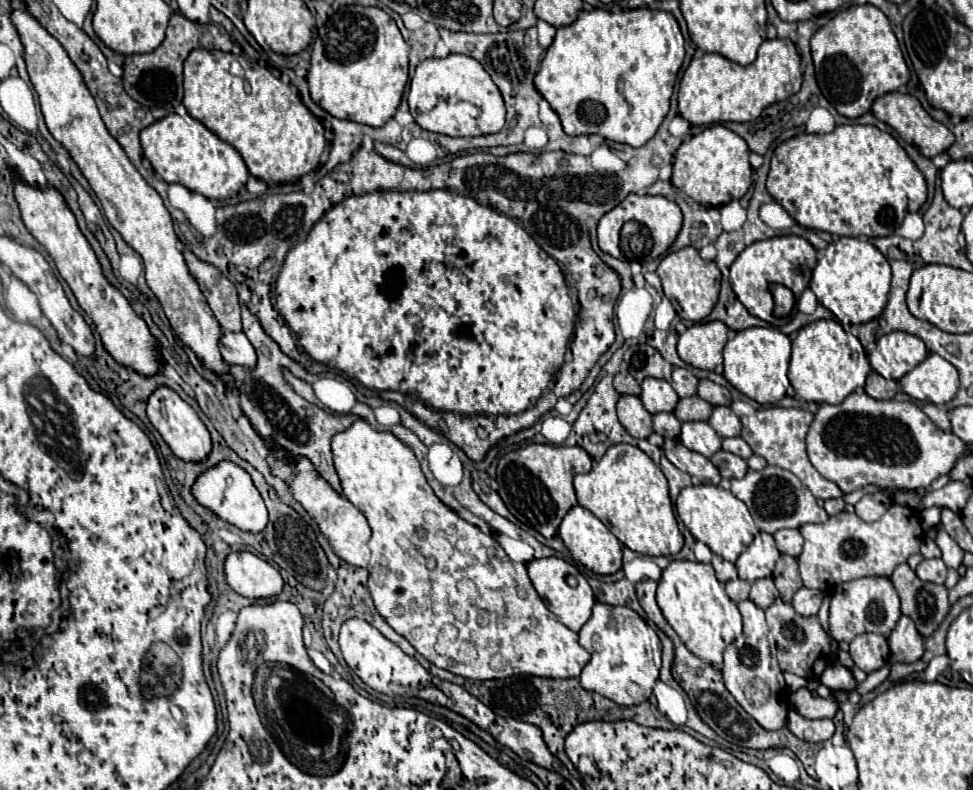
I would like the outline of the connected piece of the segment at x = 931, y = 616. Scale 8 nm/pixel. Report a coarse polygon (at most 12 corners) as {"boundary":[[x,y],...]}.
{"boundary":[[899,564],[901,612],[931,636],[949,612],[947,588]]}

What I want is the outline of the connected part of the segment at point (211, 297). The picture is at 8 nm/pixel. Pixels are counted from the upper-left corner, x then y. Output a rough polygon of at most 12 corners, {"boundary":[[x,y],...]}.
{"boundary":[[183,256],[223,330],[239,332],[239,296],[219,268]]}

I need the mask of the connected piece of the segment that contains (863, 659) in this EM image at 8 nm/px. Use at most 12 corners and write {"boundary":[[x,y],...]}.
{"boundary":[[861,634],[849,650],[867,674],[889,660],[885,636]]}

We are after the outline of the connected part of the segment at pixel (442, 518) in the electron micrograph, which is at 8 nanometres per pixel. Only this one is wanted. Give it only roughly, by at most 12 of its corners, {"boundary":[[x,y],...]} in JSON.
{"boundary":[[333,436],[375,608],[473,680],[589,662],[409,446]]}

